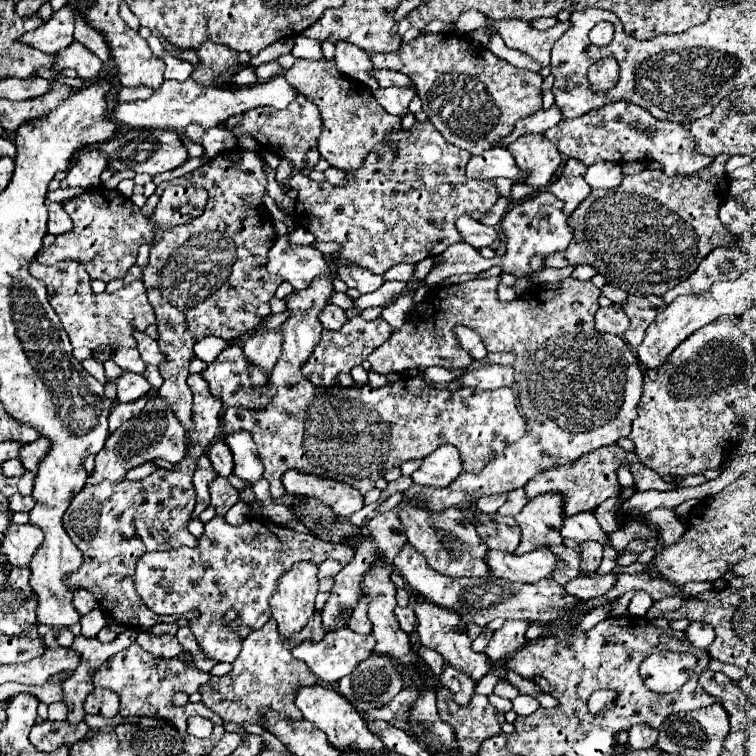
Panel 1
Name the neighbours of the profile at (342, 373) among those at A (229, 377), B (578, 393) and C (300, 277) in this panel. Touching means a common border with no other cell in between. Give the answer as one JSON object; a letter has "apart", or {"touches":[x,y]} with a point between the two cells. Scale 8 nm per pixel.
{"A":"apart","B":{"touches":[380,345]},"C":"apart"}

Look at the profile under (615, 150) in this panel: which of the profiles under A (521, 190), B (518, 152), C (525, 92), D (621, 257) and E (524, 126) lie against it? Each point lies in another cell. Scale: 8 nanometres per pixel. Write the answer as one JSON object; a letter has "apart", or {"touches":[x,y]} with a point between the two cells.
{"A":"apart","B":{"touches":[551,142]},"C":"apart","D":{"touches":[687,175]},"E":{"touches":[552,127]}}

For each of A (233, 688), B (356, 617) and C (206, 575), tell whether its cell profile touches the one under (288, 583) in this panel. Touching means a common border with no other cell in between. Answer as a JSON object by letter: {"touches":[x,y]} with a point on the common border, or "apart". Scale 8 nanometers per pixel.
{"A":{"touches":[295,632]},"B":"apart","C":{"touches":[280,575]}}

